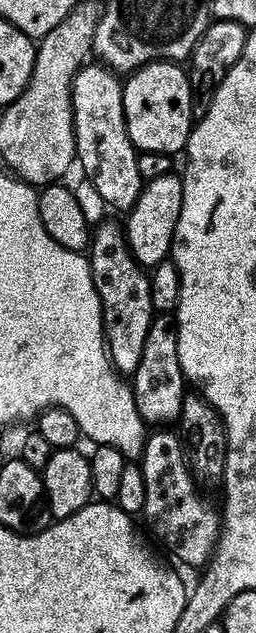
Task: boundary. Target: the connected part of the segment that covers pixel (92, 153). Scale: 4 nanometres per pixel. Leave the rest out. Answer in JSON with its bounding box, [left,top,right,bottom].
[72,62,145,214]

